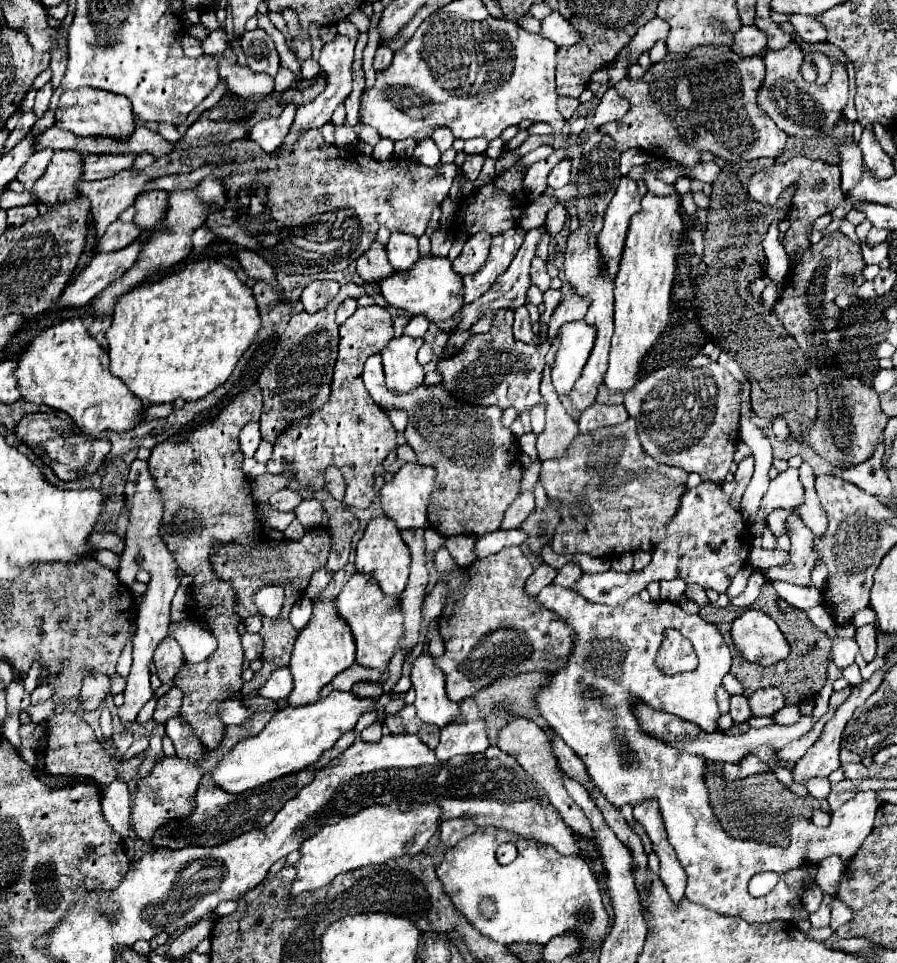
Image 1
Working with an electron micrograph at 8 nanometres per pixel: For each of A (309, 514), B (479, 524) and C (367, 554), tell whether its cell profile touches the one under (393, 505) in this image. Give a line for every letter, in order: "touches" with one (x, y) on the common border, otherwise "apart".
A: apart
B: touches (432, 488)
C: touches (392, 520)

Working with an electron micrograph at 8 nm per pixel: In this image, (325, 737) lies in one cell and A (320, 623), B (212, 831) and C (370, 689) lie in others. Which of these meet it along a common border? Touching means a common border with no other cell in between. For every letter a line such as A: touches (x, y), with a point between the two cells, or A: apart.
A: touches (304, 704)
B: touches (279, 776)
C: touches (362, 697)

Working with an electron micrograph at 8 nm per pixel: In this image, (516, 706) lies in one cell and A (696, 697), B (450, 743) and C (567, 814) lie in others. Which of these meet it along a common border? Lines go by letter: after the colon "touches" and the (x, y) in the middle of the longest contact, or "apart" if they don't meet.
A: touches (536, 705)
B: touches (481, 719)
C: touches (519, 716)

